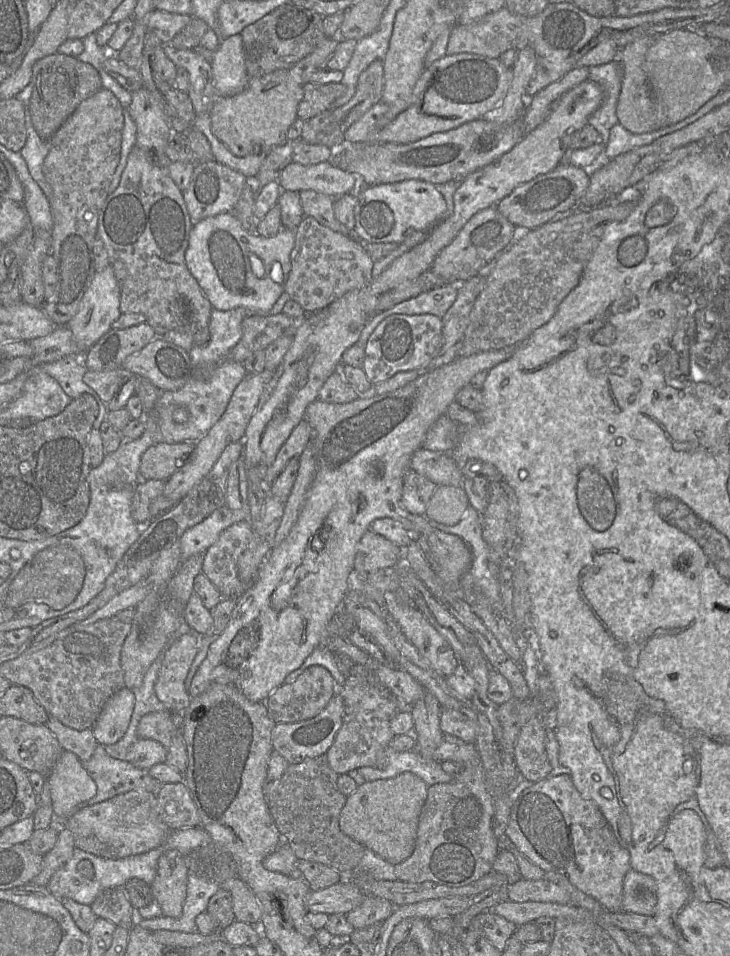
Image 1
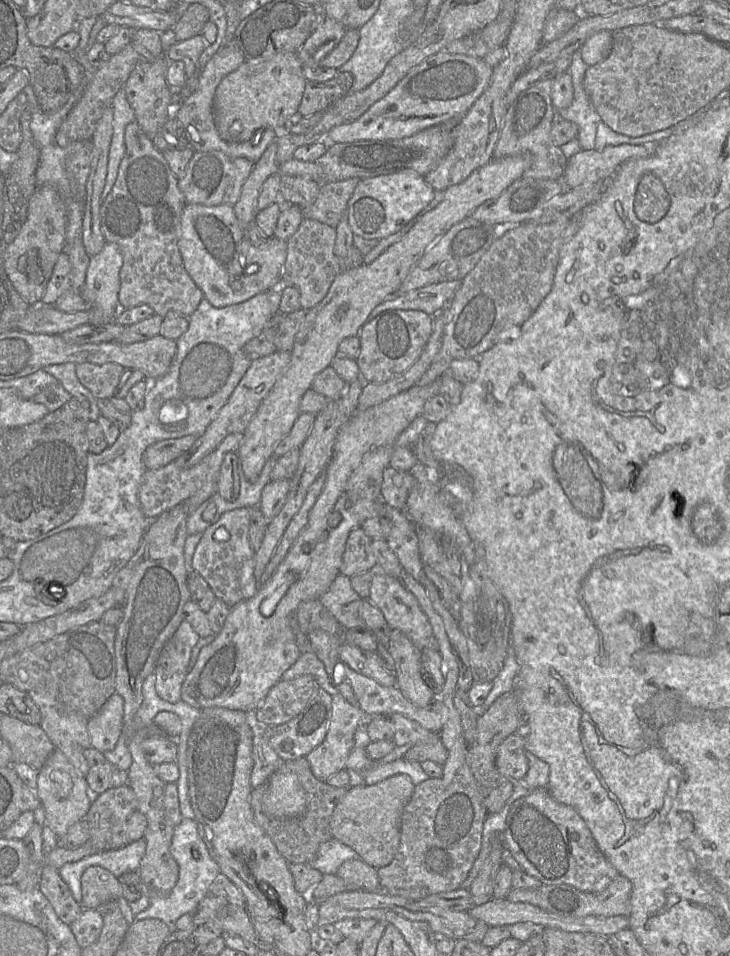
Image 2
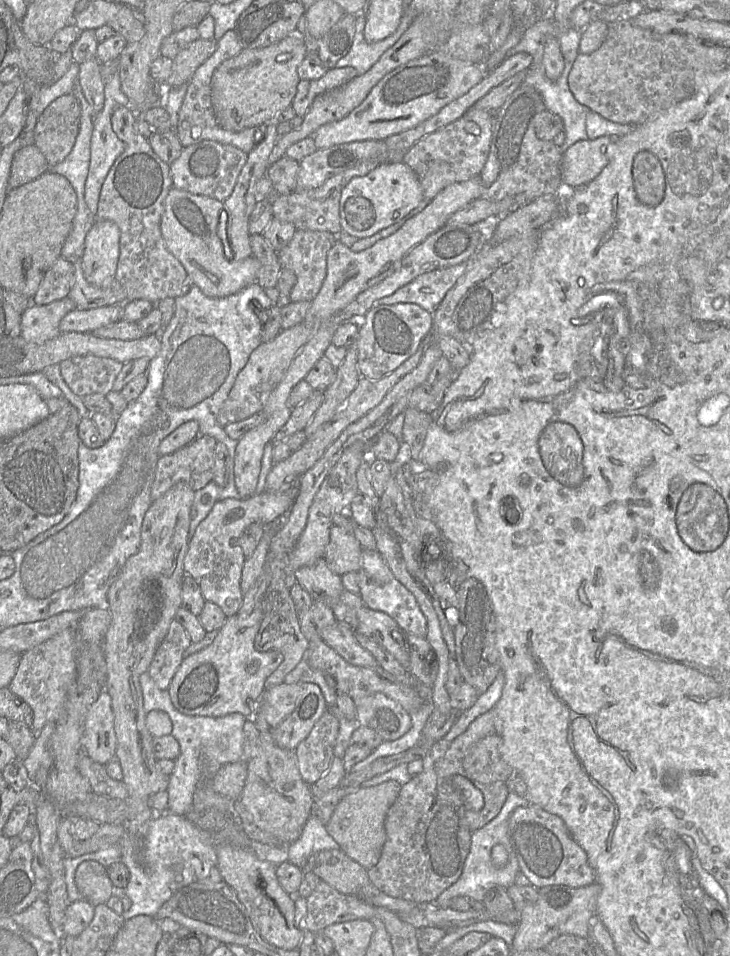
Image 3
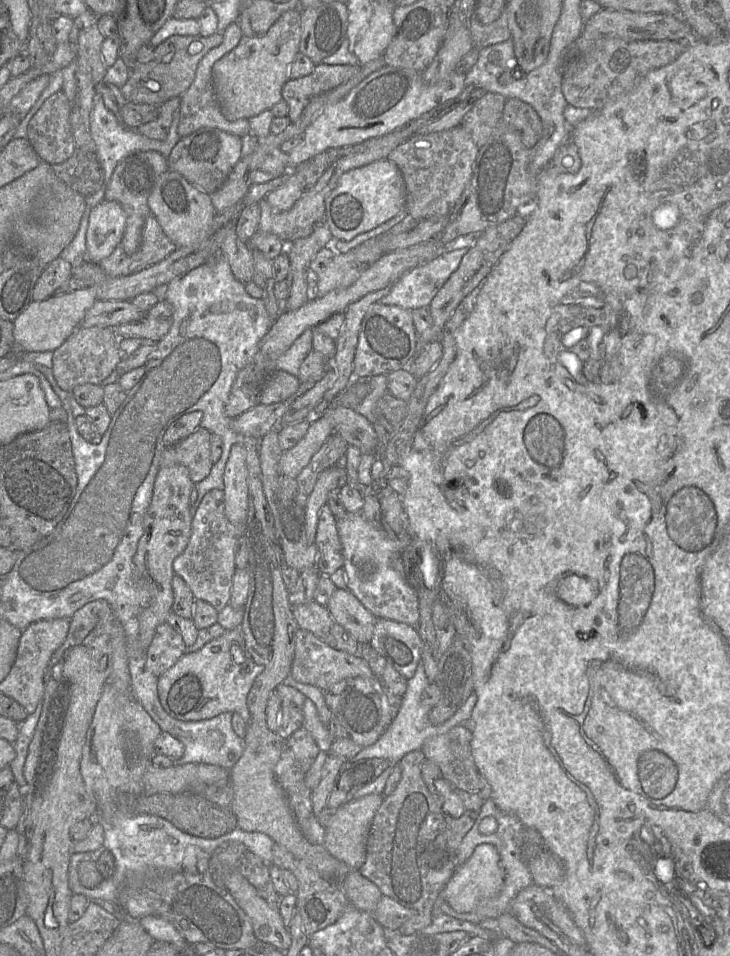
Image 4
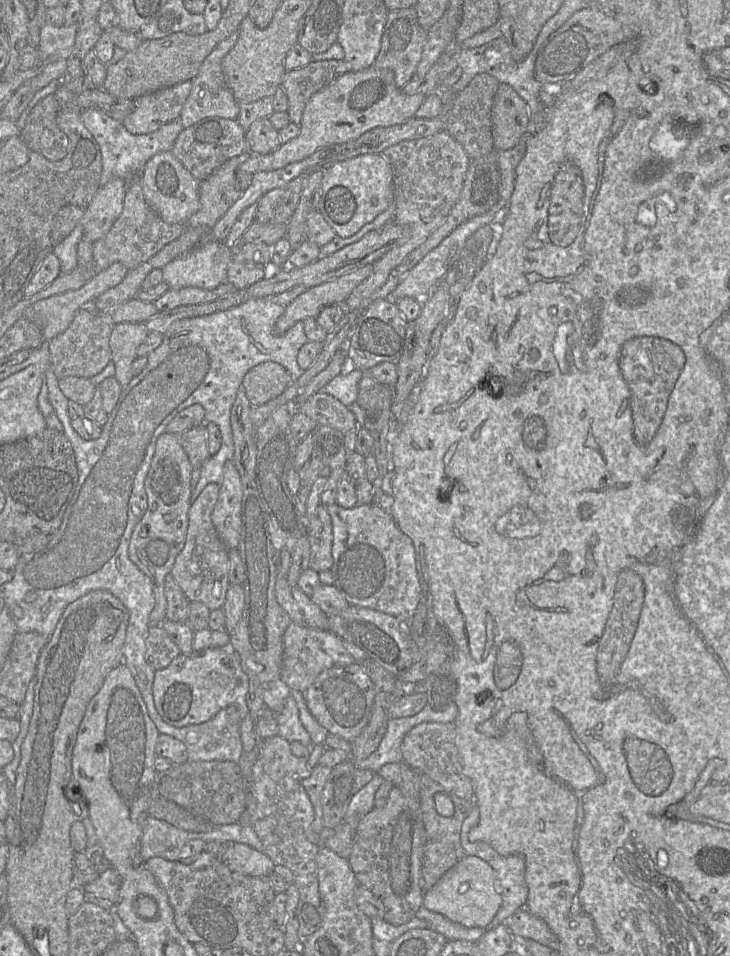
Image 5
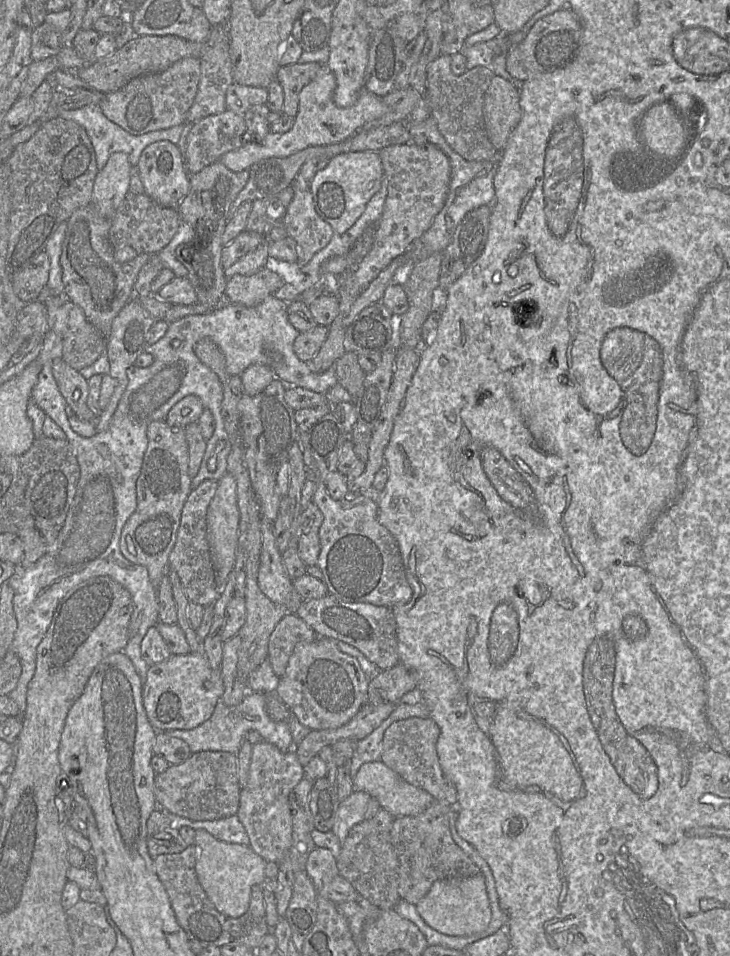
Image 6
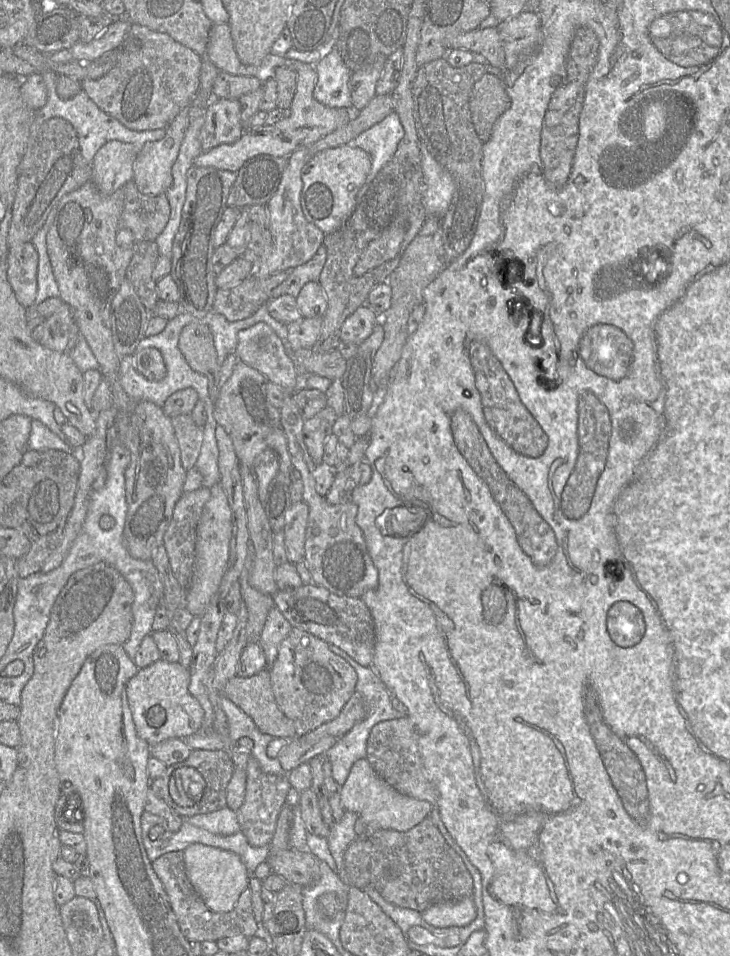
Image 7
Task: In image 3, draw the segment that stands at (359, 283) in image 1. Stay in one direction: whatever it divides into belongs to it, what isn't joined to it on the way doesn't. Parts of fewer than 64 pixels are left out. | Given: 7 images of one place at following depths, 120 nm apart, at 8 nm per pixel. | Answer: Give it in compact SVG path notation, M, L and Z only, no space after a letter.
M296 230L290 242L277 253L281 268L292 271L296 278L296 284L291 290L291 302L312 302L319 293L327 275L327 254L336 241L336 236L327 231Z

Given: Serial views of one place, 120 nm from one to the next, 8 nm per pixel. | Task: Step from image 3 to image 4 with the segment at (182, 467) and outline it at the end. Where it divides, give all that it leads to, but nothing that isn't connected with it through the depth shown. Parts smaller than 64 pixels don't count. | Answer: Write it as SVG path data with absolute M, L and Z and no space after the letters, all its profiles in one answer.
M198 427L187 438L165 447L160 466L183 465L188 468L190 478L196 484L205 479L213 466L211 461L211 434Z

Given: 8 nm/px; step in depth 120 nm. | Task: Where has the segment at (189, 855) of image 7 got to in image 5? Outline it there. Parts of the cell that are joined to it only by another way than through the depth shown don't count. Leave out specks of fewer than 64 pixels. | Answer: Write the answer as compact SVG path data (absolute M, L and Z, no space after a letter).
M227 843L222 861L231 871L246 876L268 876L275 868L275 863L266 854L242 843Z

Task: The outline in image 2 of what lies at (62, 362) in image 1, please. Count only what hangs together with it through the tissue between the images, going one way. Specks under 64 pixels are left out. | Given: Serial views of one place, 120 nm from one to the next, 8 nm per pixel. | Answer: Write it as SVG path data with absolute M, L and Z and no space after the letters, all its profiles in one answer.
M72 362L49 365L43 368L45 372L55 377L64 389L78 400L87 400L90 403L90 421L96 421L101 415L97 405L98 399L85 388L76 375L76 364Z

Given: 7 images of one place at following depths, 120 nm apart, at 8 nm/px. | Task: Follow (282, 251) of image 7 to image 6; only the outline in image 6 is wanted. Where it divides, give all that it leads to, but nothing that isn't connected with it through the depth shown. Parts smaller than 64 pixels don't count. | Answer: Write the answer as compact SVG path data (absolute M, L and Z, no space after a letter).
M297 175L290 186L294 190L294 198L281 224L286 230L287 237L296 241L296 262L303 266L329 243L334 230L316 212L309 184Z

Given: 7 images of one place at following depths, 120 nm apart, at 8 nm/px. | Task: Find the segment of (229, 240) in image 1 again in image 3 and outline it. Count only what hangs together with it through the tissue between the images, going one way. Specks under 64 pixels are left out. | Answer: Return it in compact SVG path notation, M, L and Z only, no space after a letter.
M174 186L164 201L161 233L167 249L182 264L192 284L208 297L223 298L256 283L261 263L253 255L242 260L227 260L224 245L218 235L220 215L224 203L220 200L196 195Z

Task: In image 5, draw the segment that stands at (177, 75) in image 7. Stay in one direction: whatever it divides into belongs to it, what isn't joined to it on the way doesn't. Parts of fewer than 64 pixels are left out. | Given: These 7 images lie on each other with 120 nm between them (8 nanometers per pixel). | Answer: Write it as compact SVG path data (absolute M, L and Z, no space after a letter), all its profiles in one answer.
M192 80L134 99L134 110L122 124L132 134L149 134L180 116L190 95Z

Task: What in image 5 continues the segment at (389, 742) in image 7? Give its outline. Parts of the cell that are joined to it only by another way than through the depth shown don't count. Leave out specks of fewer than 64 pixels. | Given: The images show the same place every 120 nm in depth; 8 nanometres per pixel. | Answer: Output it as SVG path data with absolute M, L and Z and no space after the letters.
M420 723L404 737L402 762L406 763L417 774L426 774L440 784L444 791L459 798L473 801L471 780L463 772L462 759L456 746L456 726L452 723Z

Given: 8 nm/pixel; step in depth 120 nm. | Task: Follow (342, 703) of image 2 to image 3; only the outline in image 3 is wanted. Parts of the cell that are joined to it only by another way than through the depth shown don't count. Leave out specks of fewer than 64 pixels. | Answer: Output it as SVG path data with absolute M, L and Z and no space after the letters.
M330 710L316 722L306 739L293 751L299 772L308 785L317 782L329 769L335 758L334 746L340 721Z

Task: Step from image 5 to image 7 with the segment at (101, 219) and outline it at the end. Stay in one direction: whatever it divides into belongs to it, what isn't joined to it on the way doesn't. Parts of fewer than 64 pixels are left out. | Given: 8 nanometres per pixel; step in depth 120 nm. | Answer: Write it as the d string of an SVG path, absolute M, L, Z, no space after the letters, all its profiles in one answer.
M117 140L104 144L95 155L92 162L92 182L97 189L105 195L111 195L133 180L134 162L138 156L135 146Z

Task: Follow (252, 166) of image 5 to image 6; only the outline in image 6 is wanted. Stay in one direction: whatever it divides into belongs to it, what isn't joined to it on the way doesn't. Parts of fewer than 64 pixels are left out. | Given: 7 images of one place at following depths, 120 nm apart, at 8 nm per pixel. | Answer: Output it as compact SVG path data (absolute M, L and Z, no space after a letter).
M325 69L304 86L299 93L298 113L294 118L293 127L289 131L285 133L271 131L259 143L246 141L239 149L222 155L219 162L233 172L248 170L253 164L266 158L286 158L308 147L343 142L355 135L364 124L379 119L388 113L389 108L382 98L364 88L354 105L346 108L337 106L333 100L336 85L334 74Z

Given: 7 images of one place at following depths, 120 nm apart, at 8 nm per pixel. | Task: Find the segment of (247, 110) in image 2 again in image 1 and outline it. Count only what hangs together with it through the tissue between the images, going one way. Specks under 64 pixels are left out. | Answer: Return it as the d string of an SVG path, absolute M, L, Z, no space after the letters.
M288 69L250 77L241 93L229 97L217 96L210 111L212 132L235 156L259 154L266 148L271 150L288 141L288 129L298 117L298 106L303 96L303 86Z

